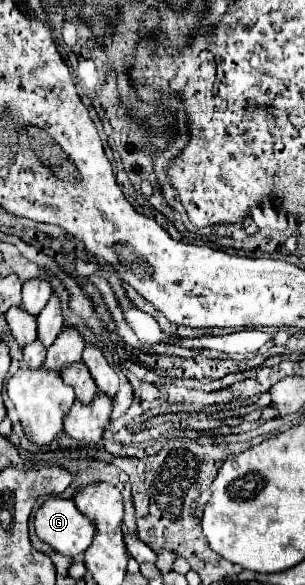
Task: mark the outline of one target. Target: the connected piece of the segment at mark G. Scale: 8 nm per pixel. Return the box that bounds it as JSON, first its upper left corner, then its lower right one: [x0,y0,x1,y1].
[34,498,94,558]

